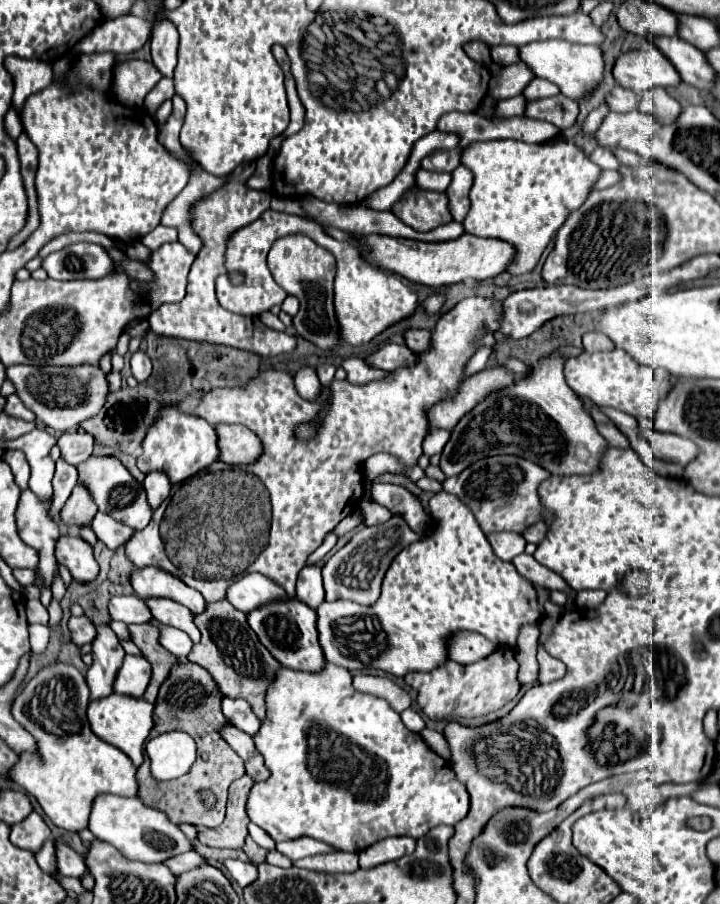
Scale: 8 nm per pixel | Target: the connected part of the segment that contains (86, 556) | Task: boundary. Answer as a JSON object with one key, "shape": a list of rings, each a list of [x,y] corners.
{"shape":[[[59,536],[55,558],[57,562],[65,564],[71,576],[79,582],[91,582],[99,574],[99,566],[93,558],[93,548],[81,536]]]}

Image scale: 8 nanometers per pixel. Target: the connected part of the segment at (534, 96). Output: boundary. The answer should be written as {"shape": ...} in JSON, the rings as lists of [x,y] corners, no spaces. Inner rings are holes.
{"shape":[[[533,78],[529,88],[523,90],[523,96],[527,100],[539,100],[539,98],[545,98],[545,96],[555,96],[555,94],[559,94],[559,88],[541,80],[541,78]]]}

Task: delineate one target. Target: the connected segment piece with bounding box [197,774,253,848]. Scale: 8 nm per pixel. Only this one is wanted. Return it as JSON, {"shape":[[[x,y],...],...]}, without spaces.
{"shape":[[[241,776],[229,788],[227,798],[227,816],[219,828],[197,828],[197,840],[213,848],[241,848],[247,838],[247,812],[245,800],[253,786],[251,776]]]}

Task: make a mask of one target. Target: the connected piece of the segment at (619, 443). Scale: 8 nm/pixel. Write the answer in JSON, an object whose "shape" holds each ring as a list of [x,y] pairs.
{"shape":[[[597,422],[597,428],[599,428],[599,434],[609,442],[609,446],[615,446],[615,448],[629,448],[627,438],[625,438],[613,424],[599,424],[599,422]]]}

